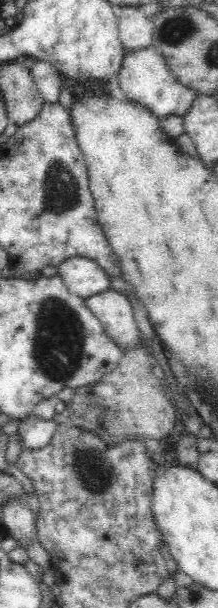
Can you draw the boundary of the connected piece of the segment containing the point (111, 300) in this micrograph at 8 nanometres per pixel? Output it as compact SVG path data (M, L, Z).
M107 289L103 292L88 296L84 305L101 323L101 328L111 340L114 340L121 350L138 343L141 339L131 301L115 290Z

